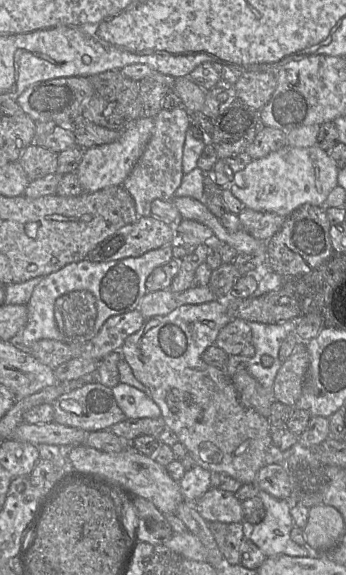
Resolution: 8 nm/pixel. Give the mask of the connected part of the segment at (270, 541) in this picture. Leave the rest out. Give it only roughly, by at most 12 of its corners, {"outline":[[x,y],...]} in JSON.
{"outline":[[263,490],[266,516],[248,528],[248,540],[267,558],[319,556],[291,539],[289,500]]}

